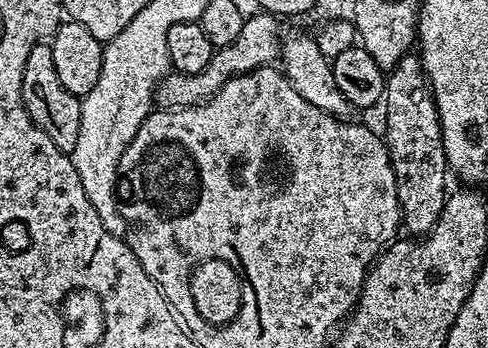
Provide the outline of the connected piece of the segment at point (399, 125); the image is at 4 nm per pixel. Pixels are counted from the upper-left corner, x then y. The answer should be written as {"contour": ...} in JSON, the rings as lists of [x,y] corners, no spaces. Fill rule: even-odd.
{"contour":[[[407,55],[386,73],[386,150],[396,175],[396,195],[402,212],[402,225],[410,235],[425,235],[440,219],[448,196],[448,166],[444,155],[440,115],[436,111],[430,80],[422,66],[421,56]]]}

